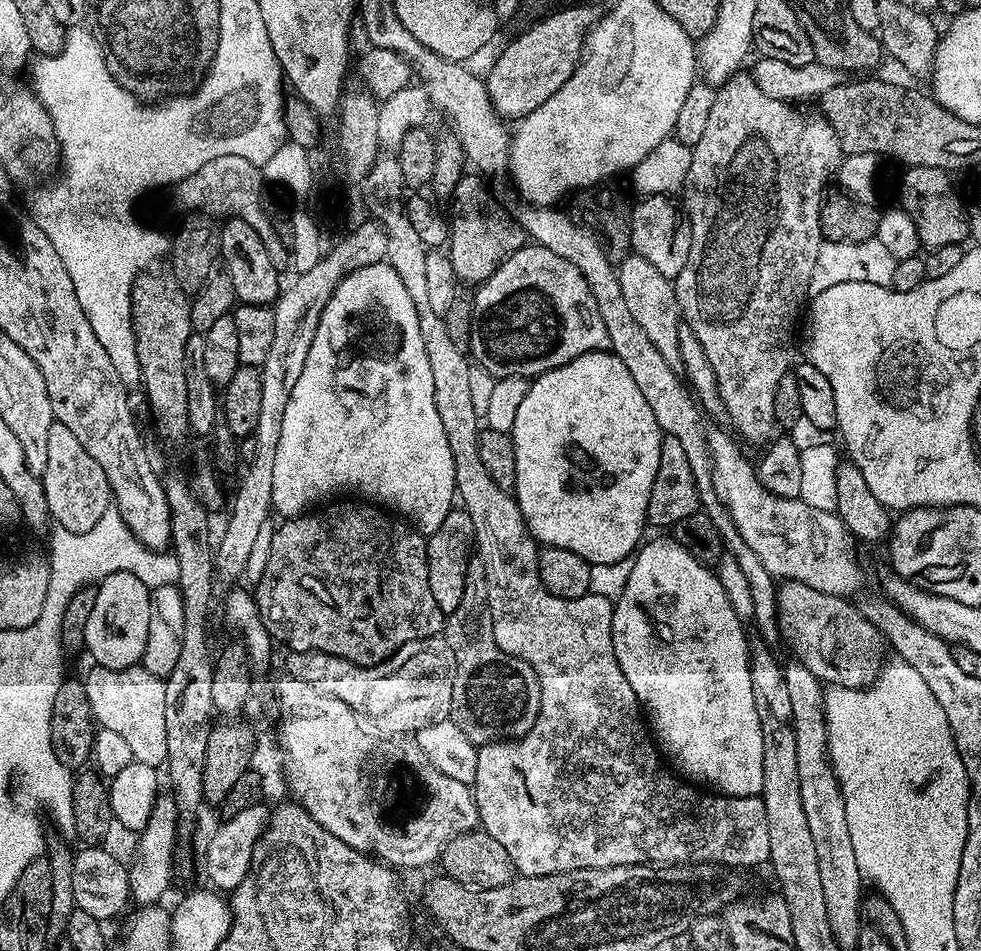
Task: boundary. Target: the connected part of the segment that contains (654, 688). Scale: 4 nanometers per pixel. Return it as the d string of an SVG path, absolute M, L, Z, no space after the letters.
M675 538L652 540L648 545L646 544L635 553L630 578L626 578L622 594L614 600L612 641L614 642L614 654L618 658L618 666L622 674L626 674L626 682L630 682L630 690L634 690L636 699L640 701L647 727L659 751L681 777L700 786L716 784L715 791L721 796L760 796L762 790L762 726L758 726L758 706L754 706L754 686L749 664L750 643L748 644L744 638L745 625L730 604L730 599L717 573L705 564L691 547L684 547Z

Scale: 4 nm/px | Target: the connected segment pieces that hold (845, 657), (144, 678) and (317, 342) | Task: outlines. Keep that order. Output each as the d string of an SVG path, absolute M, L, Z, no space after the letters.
M785 580L776 590L776 624L780 627L780 640L792 647L792 652L796 655L793 657L825 685L865 689L880 675L882 661L885 659L886 640L879 629L864 617L863 611L851 603L851 599L831 596L798 580Z
M92 666L83 677L86 698L90 698L92 719L99 727L114 730L130 746L137 764L159 769L166 761L166 690L161 677L150 674L143 666L101 668Z
M387 262L353 268L352 272L340 280L329 301L322 310L317 332L313 336L302 374L290 392L285 414L278 425L280 433L274 436L276 453L274 454L274 482L272 483L271 507L281 512L281 517L291 518L301 515L313 507L315 500L323 496L332 496L335 492L353 492L353 497L364 502L383 506L393 513L406 518L417 532L425 537L432 536L438 526L442 526L448 511L454 507L456 495L456 479L454 478L454 458L450 454L450 442L446 442L446 430L442 430L442 418L438 418L438 406L434 406L434 377L430 371L430 358L426 358L426 346L422 346L422 330L418 330L418 314L414 310L414 302L410 302L410 294L406 294L406 286L402 286L402 278L394 274Z

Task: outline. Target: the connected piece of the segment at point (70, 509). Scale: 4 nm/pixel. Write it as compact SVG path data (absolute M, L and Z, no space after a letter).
M55 422L50 426L47 435L47 461L42 475L46 500L49 503L49 514L53 521L60 524L65 532L82 534L98 523L98 518L110 510L113 503L112 491L108 485L106 474L102 474L102 466L86 454L86 449L66 426Z

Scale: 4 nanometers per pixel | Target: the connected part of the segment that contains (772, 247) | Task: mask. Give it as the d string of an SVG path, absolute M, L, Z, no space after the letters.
M740 70L735 74L729 75L727 78L729 80L726 81L724 85L719 85L719 87L716 88L714 106L710 110L710 119L708 119L706 130L702 133L702 138L698 138L698 142L691 145L692 161L690 162L690 170L686 174L686 182L682 189L682 197L684 196L684 200L682 199L682 208L688 217L688 225L692 231L690 234L690 254L686 258L686 266L682 266L680 273L674 277L674 283L676 285L676 297L678 298L678 306L680 307L680 315L686 323L686 326L691 329L694 336L698 338L698 342L702 342L702 350L706 350L706 358L710 358L710 366L714 368L714 374L716 375L716 381L718 382L718 390L720 391L720 402L723 415L728 415L729 422L740 431L740 434L744 439L749 440L752 444L761 444L761 446L764 446L773 439L774 432L772 432L772 428L775 429L777 427L777 422L774 418L774 390L778 390L778 382L782 379L782 374L789 372L790 365L793 363L792 335L796 332L795 324L796 319L800 316L800 307L802 307L803 304L805 307L806 301L809 299L810 293L808 287L810 286L812 275L814 274L814 262L818 262L818 250L822 243L822 237L820 235L820 206L822 197L826 192L824 187L827 186L828 179L830 179L831 176L833 179L833 177L837 175L842 159L842 149L840 147L838 134L834 134L834 126L830 126L830 122L824 119L823 115L815 114L816 116L807 116L806 113L799 112L799 110L796 109L798 107L795 103L786 100L776 100L774 97L767 96L756 84L754 76L747 71Z

